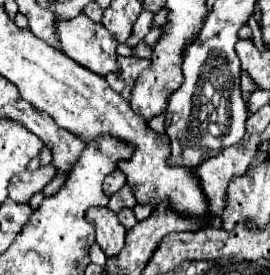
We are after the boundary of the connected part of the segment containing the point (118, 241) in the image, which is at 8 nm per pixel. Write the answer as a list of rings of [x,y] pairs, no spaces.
[[[93,208],[87,212],[87,220],[95,224],[97,242],[105,256],[117,256],[125,244],[125,228],[119,224],[117,216],[109,208]]]

